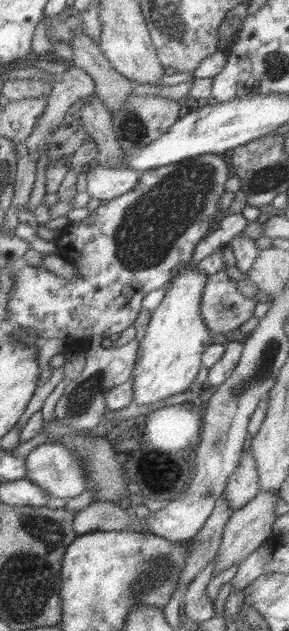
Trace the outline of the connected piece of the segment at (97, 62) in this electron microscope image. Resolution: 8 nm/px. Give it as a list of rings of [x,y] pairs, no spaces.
[[[77,30],[69,44],[74,57],[73,64],[95,80],[95,95],[104,101],[114,115],[131,93],[131,82],[116,72],[116,67],[108,60],[100,43],[96,43],[81,30]]]

